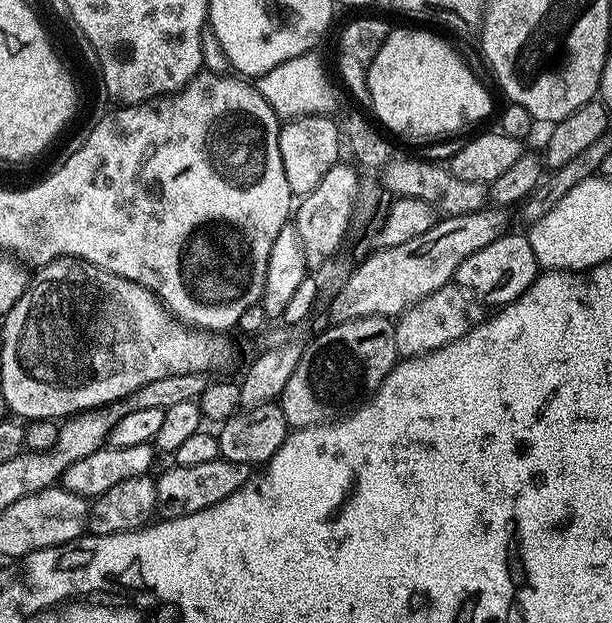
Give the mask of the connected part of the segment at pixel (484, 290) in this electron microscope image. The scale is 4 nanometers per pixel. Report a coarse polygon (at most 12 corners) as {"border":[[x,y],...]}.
{"border":[[506,234],[459,262],[455,283],[504,306],[539,275],[528,235]]}

